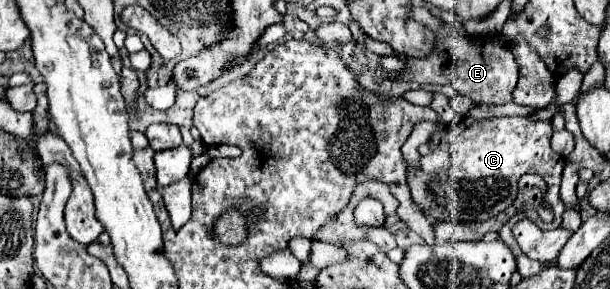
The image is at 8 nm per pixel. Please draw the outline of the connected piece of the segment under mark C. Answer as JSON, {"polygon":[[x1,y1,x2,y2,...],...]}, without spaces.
{"polygon":[[531,115,521,117,501,117,501,119,463,119,463,125,453,129,451,133,451,167,445,171,439,171,439,175,433,179,425,171,419,171,413,175,407,171,407,183,411,191,413,203,433,221,443,221,443,213,449,221,485,221,495,217,497,213,505,211,517,197,517,181,523,173,537,173,547,183,547,203,553,207,553,213,563,213,563,201,559,197,559,185,561,185,561,173,565,167,565,159,557,155,551,145,551,125,539,119,531,119]]}

